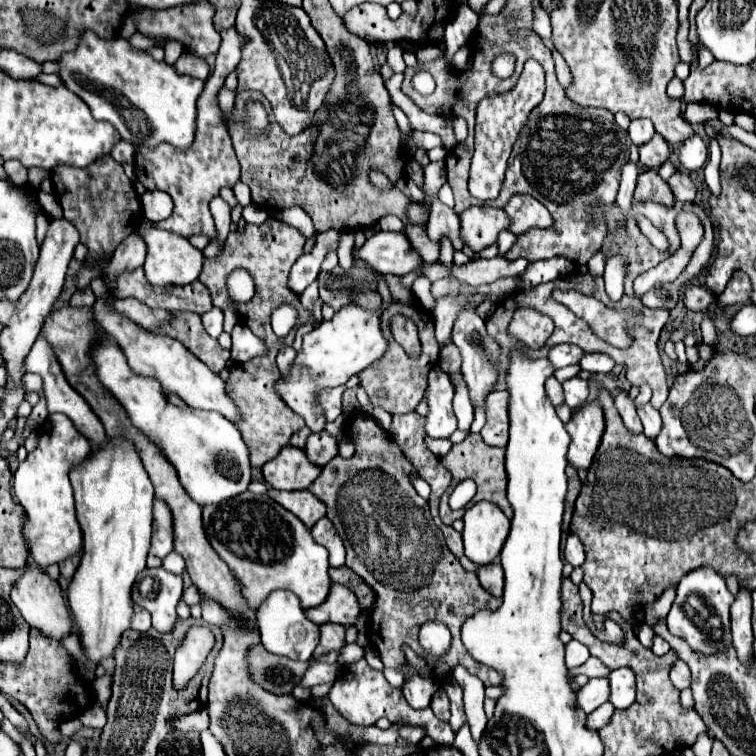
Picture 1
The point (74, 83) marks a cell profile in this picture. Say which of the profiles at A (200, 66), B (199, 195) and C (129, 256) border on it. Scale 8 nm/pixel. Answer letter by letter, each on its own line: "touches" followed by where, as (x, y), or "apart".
A: touches (181, 73)
B: touches (170, 142)
C: apart

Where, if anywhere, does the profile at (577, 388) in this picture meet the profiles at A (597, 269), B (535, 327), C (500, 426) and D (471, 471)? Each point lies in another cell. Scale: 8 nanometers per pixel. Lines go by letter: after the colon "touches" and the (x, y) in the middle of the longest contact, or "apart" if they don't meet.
A: apart
B: apart
C: apart
D: apart

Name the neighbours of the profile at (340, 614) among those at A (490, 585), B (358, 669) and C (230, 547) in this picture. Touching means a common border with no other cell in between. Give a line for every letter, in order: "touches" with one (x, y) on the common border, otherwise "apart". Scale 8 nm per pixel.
A: apart
B: apart
C: touches (323, 601)

